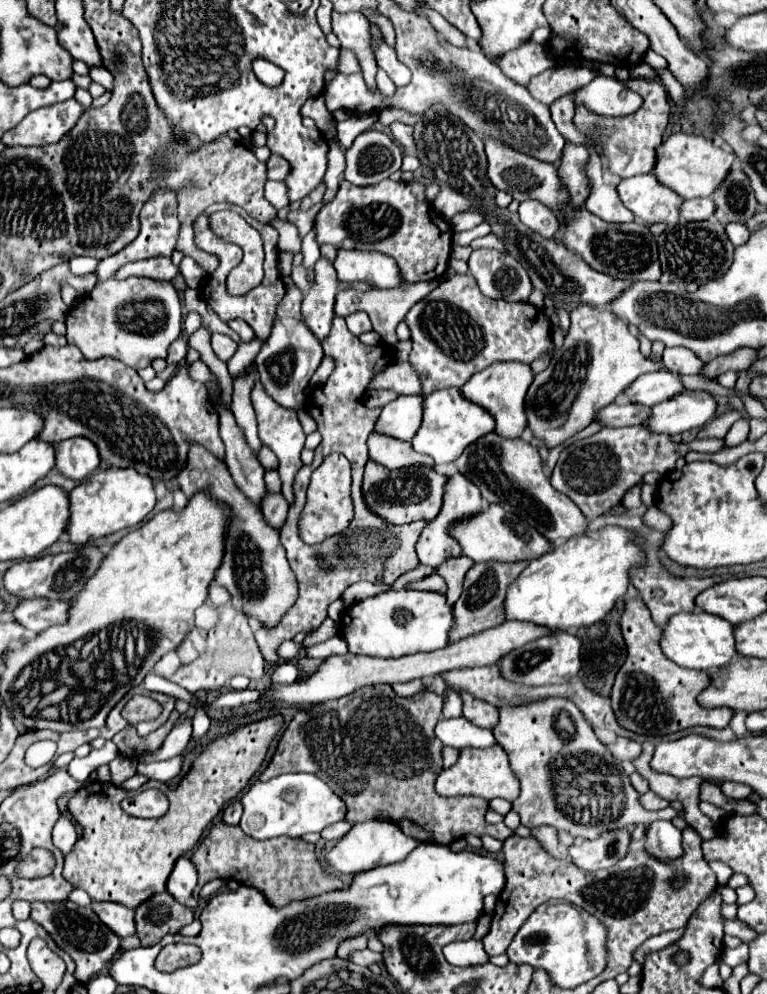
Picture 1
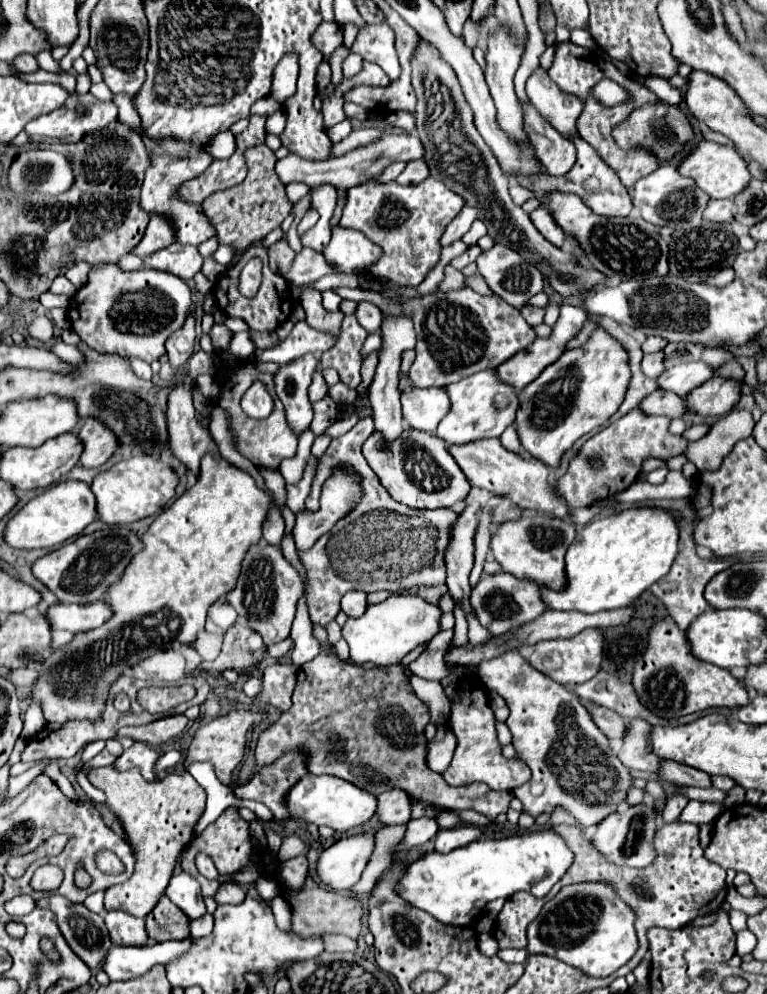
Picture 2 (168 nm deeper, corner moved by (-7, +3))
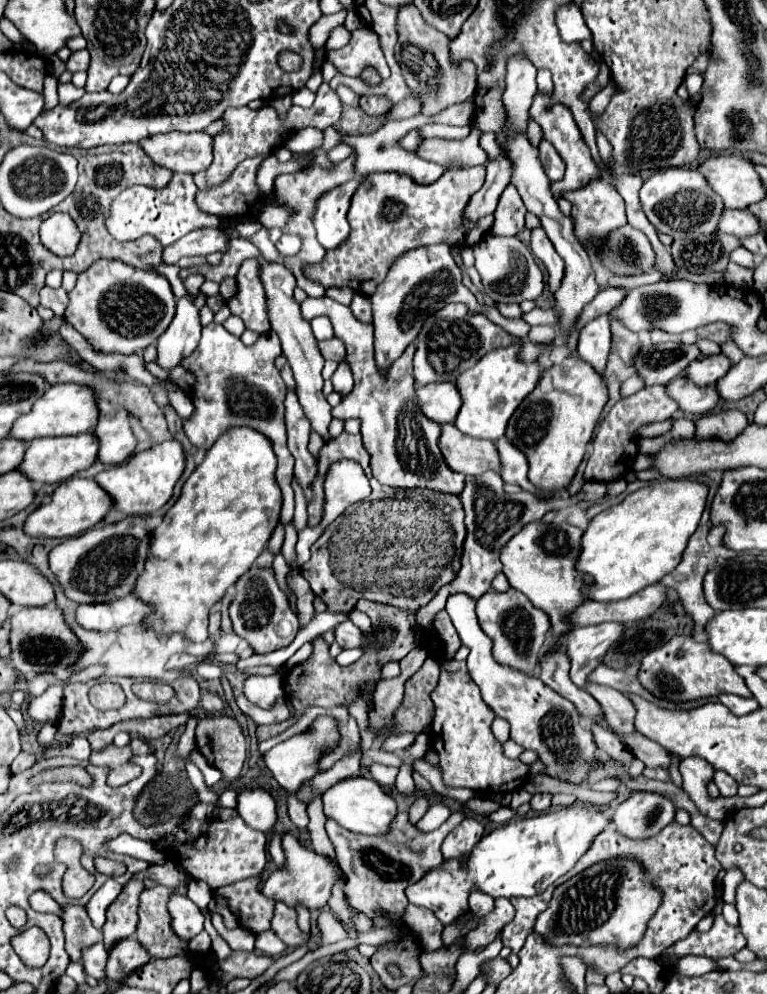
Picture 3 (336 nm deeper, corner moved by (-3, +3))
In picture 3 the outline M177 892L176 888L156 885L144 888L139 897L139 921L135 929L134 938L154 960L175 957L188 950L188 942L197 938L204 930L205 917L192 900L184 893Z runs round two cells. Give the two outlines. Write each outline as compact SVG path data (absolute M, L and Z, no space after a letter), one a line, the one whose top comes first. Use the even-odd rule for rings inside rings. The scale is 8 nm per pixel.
M156 885L144 888L139 897L139 921L134 938L154 960L175 957L188 950L188 943L177 939L171 932L168 904L177 889Z
M181 892L181 895L179 893L173 894L168 904L170 928L178 940L188 943L204 930L205 917L192 900L184 893Z

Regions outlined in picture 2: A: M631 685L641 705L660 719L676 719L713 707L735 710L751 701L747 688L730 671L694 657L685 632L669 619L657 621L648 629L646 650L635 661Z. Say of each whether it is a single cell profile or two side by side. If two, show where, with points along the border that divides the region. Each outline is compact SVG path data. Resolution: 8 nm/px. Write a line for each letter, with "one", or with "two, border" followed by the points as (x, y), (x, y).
A: one

